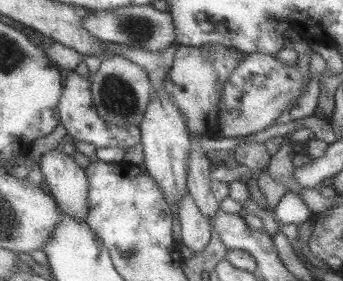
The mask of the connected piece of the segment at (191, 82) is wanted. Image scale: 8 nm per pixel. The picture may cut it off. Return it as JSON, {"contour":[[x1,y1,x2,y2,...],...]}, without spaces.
{"contour":[[180,45,175,51,173,63,161,87,171,95,180,115,185,119,187,133,190,135,213,136,217,131,220,93,216,78,212,63,205,60,200,46]]}

